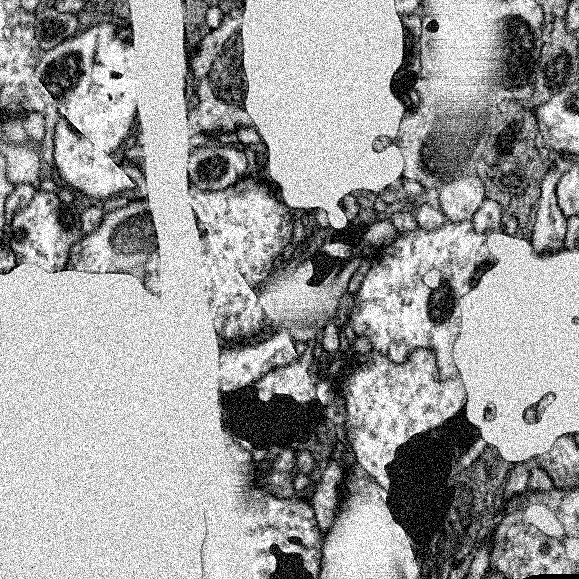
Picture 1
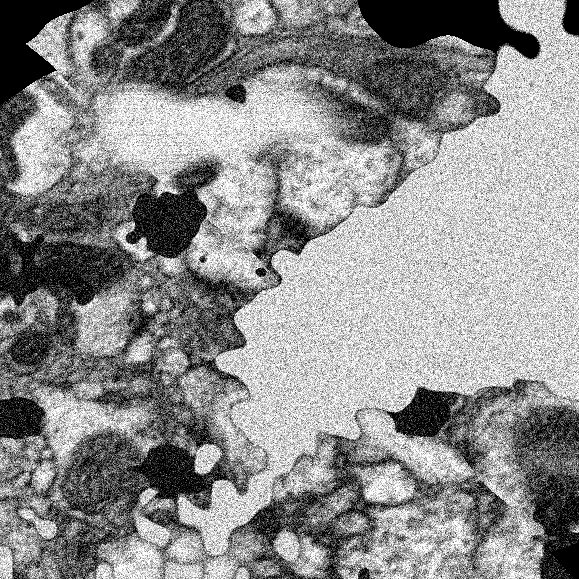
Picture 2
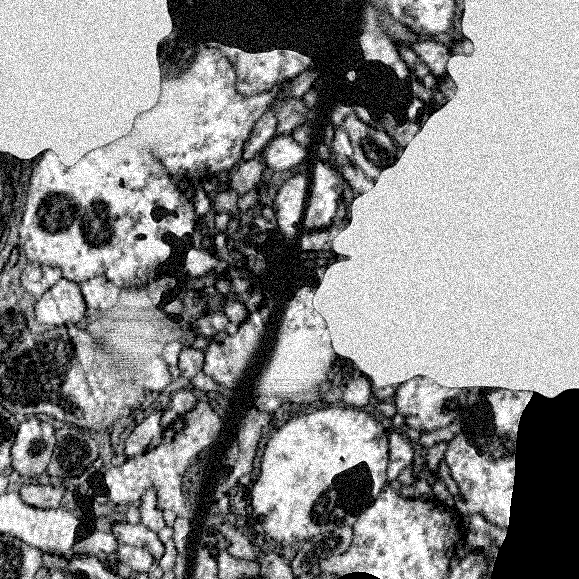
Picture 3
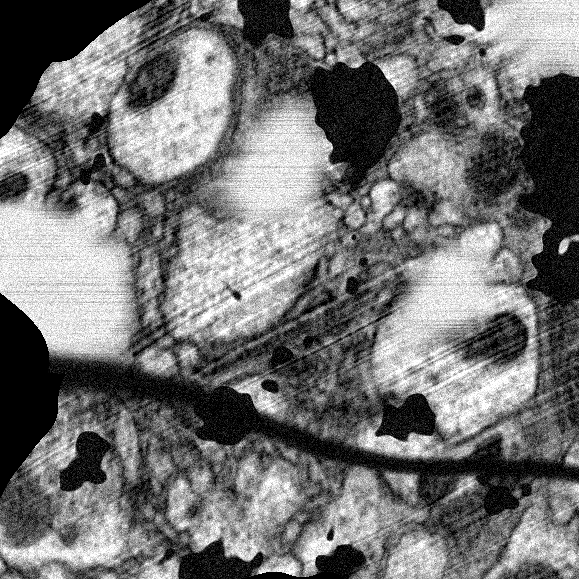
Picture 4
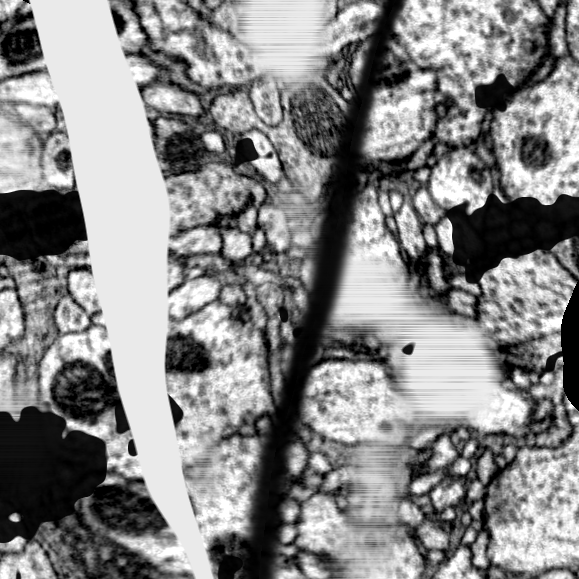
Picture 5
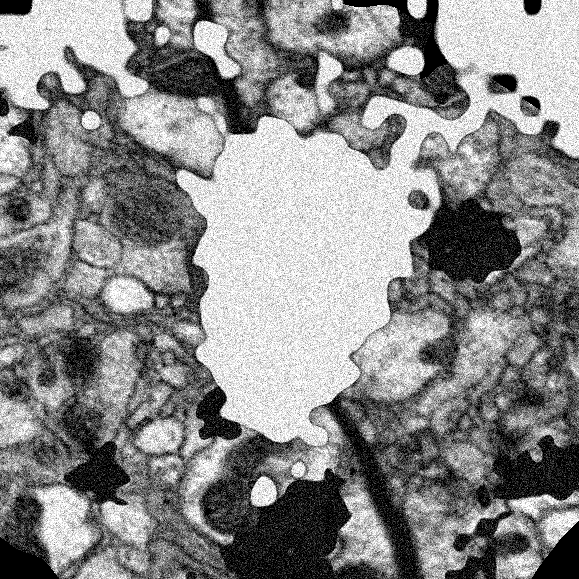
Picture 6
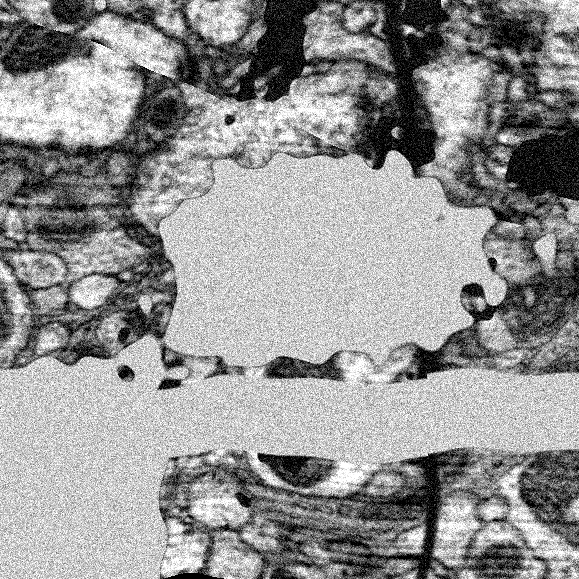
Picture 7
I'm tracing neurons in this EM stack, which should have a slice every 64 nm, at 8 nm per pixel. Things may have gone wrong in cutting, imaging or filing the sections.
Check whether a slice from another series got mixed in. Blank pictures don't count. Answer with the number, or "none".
none

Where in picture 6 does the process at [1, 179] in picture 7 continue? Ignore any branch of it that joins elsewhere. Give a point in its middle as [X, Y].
[65, 141]

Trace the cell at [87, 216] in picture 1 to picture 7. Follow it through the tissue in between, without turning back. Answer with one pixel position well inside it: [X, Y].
[258, 31]

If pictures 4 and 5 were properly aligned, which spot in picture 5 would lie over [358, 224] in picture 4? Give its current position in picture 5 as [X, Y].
[298, 246]

